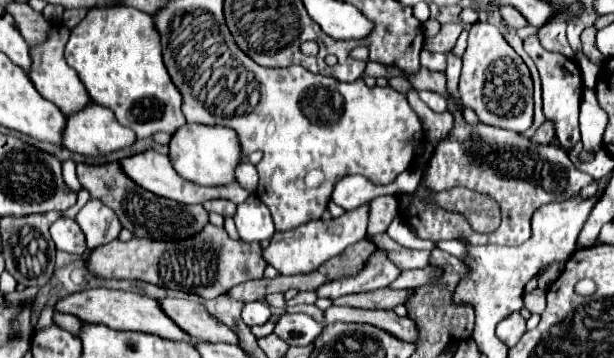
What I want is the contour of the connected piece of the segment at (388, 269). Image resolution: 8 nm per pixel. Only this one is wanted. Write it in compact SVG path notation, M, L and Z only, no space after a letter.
M378 250L358 276L328 282L328 284L320 286L316 292L320 298L324 296L324 298L334 300L334 298L340 298L344 294L360 294L360 292L388 288L398 276L400 276L400 270L388 260L384 250Z

